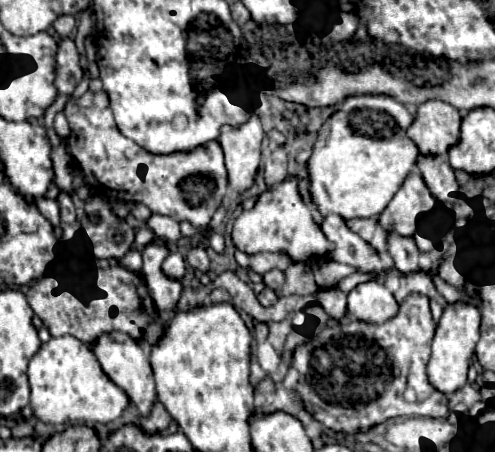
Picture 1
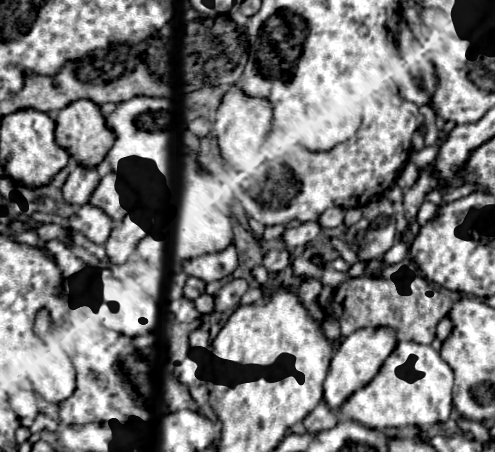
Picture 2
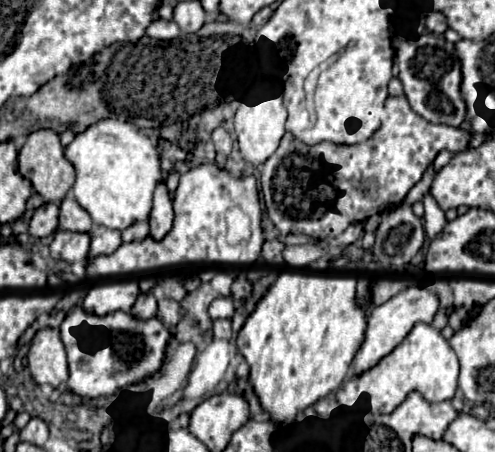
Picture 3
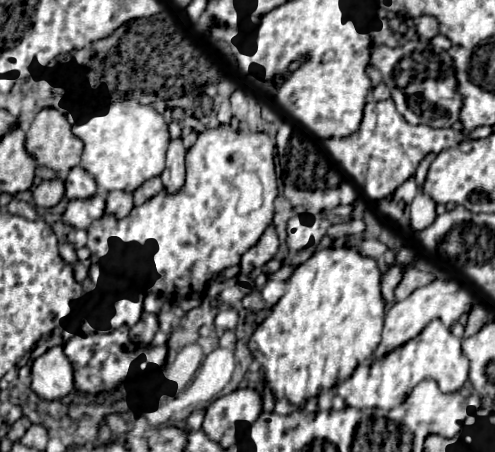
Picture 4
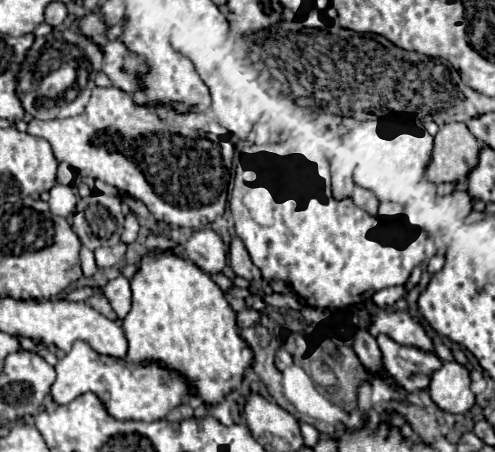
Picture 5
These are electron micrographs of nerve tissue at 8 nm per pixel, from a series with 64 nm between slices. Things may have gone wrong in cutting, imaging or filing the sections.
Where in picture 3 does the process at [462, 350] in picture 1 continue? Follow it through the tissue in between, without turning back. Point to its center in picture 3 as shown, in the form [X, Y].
[47, 361]

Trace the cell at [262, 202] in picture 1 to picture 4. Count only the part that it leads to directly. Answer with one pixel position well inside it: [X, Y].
[175, 246]

